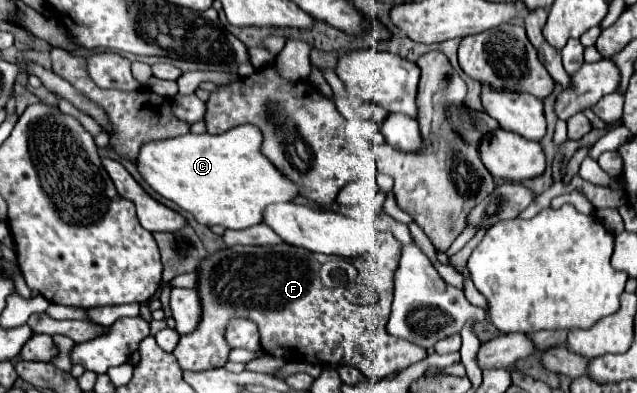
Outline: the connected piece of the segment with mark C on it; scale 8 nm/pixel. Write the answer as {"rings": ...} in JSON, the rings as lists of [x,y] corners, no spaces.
{"rings":[[[238,125],[222,135],[186,133],[182,137],[146,141],[136,157],[136,167],[142,179],[156,193],[174,201],[184,211],[192,213],[198,223],[208,227],[222,225],[226,229],[246,229],[262,221],[262,209],[266,205],[290,201],[292,197],[298,195],[298,187],[292,181],[286,181],[282,173],[274,171],[274,165],[270,165],[270,161],[266,161],[266,157],[260,153],[260,143],[262,131],[258,131],[258,127],[254,125]]]}

